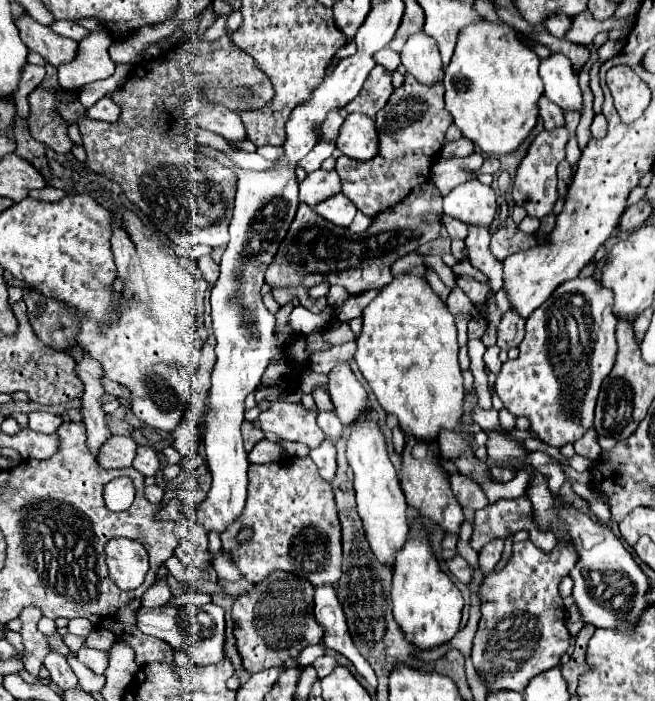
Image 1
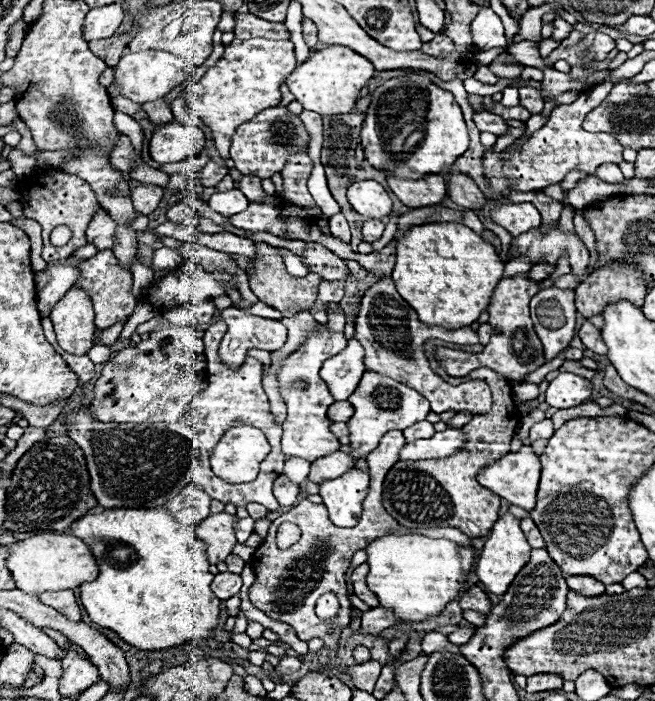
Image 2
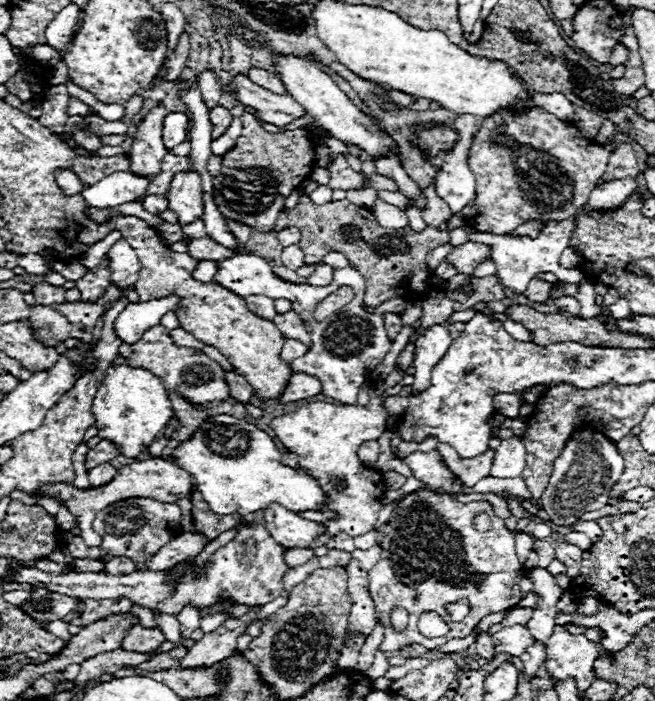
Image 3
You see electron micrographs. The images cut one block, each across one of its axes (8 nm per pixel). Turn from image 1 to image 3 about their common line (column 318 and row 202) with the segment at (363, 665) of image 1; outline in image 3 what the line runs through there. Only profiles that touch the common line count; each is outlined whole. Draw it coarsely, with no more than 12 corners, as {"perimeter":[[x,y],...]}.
{"perimeter":[[634,178],[602,182],[582,210],[616,210],[634,192]]}

